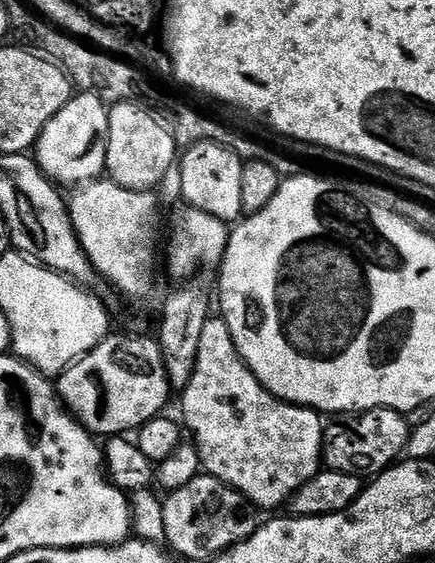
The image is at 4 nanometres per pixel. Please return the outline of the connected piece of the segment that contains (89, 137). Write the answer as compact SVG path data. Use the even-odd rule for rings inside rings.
M90 93L76 94L49 121L33 148L34 158L44 175L56 185L75 183L82 185L98 180L107 165L107 134L109 133L109 107Z

